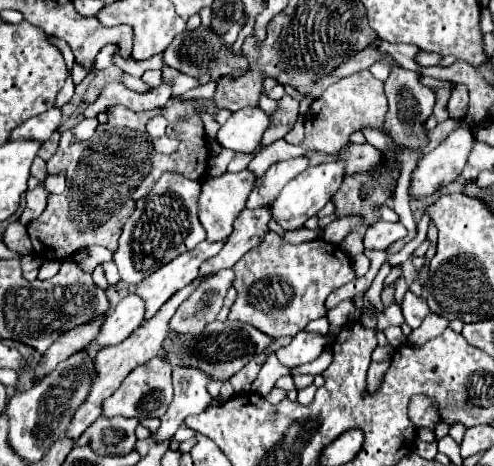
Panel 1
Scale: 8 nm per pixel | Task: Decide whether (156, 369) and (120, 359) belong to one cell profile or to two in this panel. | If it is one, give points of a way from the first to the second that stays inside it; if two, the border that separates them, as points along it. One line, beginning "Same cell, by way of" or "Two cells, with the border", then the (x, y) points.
Two cells, with the border (102, 416), (104, 401), (120, 388), (120, 385), (132, 372), (132, 369), (144, 365), (144, 363), (160, 355)

